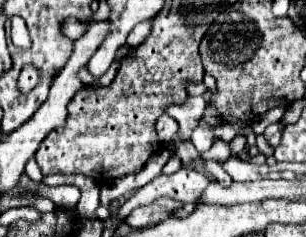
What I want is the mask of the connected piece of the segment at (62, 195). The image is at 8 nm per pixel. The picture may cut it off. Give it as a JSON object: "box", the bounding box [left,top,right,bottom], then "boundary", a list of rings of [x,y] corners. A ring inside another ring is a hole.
{"box":[17,173,81,209],"boundary":[[[25,173],[21,175],[17,187],[21,191],[29,191],[29,193],[35,193],[35,195],[41,195],[41,197],[49,197],[57,207],[63,207],[63,209],[75,209],[77,201],[81,199],[81,191],[77,187],[73,187],[73,185],[47,187],[47,185],[31,181]]]}

